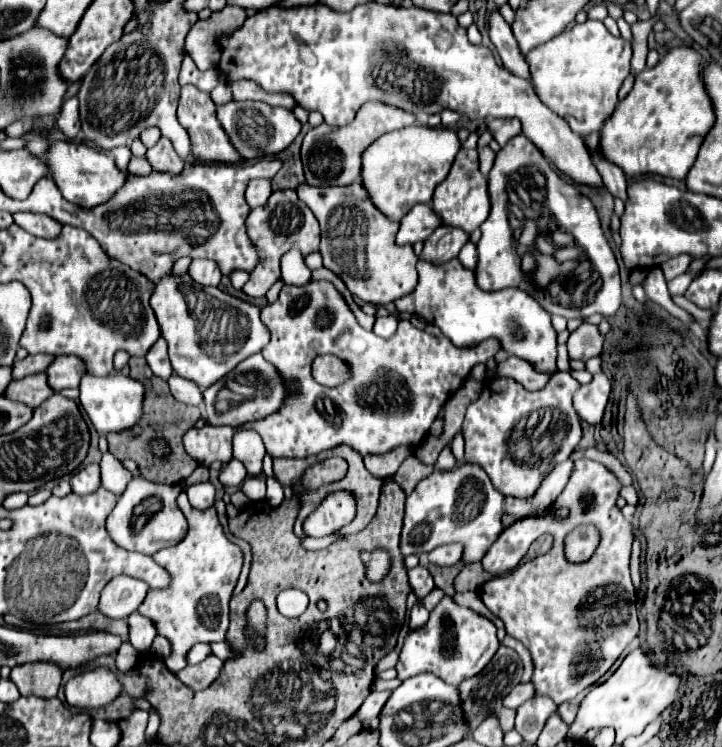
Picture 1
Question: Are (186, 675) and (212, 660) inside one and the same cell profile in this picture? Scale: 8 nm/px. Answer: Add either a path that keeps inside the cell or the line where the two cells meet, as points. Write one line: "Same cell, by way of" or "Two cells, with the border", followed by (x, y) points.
Same cell, by way of (201, 674)

